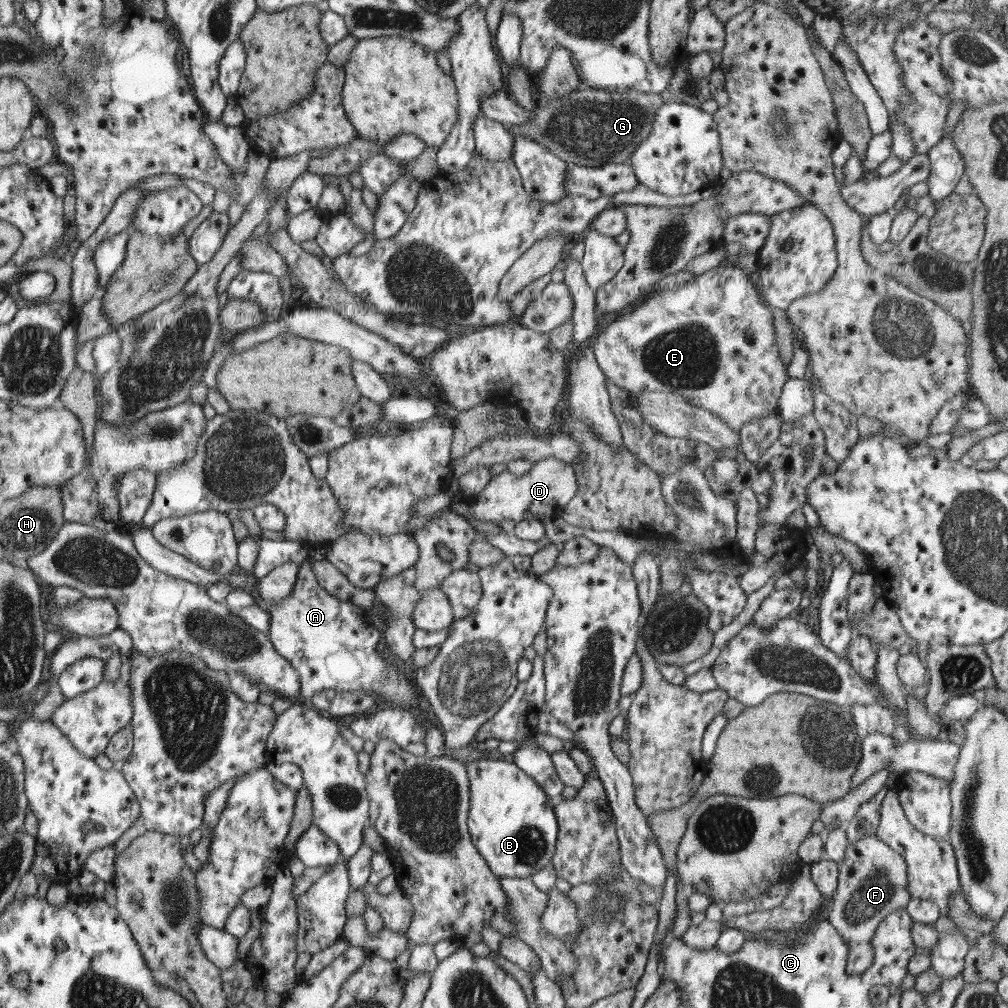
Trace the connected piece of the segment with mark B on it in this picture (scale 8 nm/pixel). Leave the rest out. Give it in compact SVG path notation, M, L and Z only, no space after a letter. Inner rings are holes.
M509 758L507 760L481 759L468 763L468 781L471 782L471 815L468 816L468 828L471 828L472 840L480 854L487 861L488 868L500 878L530 877L551 864L556 846L556 824L554 808L544 788L527 776Z

